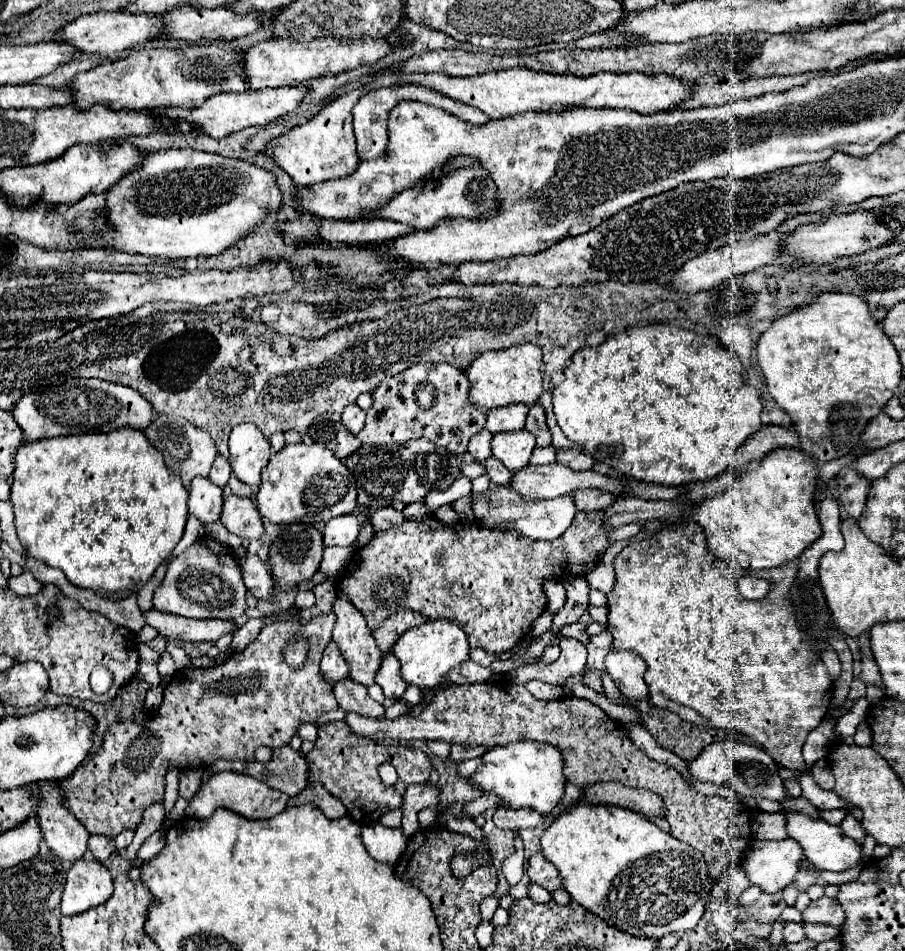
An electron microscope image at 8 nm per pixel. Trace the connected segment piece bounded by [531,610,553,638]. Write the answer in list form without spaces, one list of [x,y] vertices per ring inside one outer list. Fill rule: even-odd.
[[[545,610],[543,616],[539,616],[539,620],[535,620],[535,624],[531,628],[531,636],[539,638],[543,632],[547,632],[551,628],[551,620],[553,620],[553,614],[549,610]]]

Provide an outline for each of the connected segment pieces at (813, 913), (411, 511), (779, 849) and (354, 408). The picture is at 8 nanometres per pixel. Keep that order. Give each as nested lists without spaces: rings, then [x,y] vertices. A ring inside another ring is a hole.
[[[823,896],[807,906],[803,912],[803,922],[821,922],[839,928],[839,924],[843,924],[843,908],[839,908],[839,902],[835,898]]]
[[[424,502],[409,504],[403,510],[406,518],[413,518],[413,520],[422,520],[423,516],[433,514],[433,510],[429,508]]]
[[[793,838],[755,840],[743,858],[751,884],[765,892],[779,892],[791,884],[799,872],[803,848]]]
[[[351,404],[351,406],[347,406],[347,408],[343,410],[341,420],[343,420],[343,424],[345,424],[353,434],[359,434],[361,428],[365,426],[365,412],[363,412],[357,404]]]

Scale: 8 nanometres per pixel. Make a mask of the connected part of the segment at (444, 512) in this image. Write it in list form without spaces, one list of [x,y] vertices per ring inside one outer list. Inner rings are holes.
[[[451,504],[437,508],[437,510],[435,510],[435,518],[443,520],[445,524],[455,524],[455,522],[459,520],[459,516],[457,516],[457,512],[453,510],[453,506],[451,506]]]

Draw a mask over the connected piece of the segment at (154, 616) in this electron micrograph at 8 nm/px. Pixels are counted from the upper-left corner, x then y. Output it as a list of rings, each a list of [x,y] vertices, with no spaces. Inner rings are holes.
[[[157,610],[143,612],[145,622],[153,626],[167,640],[189,640],[189,642],[213,642],[223,634],[237,630],[231,620],[191,620],[183,616],[171,616]]]

